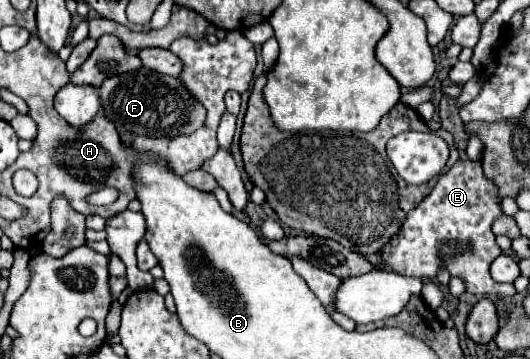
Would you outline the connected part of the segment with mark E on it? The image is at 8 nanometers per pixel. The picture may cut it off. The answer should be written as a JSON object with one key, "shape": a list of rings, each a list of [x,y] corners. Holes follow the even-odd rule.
{"shape":[[[458,160],[446,176],[440,176],[434,190],[408,212],[400,226],[400,232],[390,238],[390,242],[380,250],[382,262],[376,270],[394,272],[400,276],[414,276],[422,280],[434,280],[444,266],[450,276],[458,276],[466,284],[466,292],[474,296],[508,298],[514,296],[514,284],[498,284],[492,280],[488,268],[492,260],[500,254],[496,238],[492,234],[492,222],[504,212],[498,204],[498,186],[486,178],[480,162]],[[444,240],[456,240],[458,252],[450,258],[440,256],[440,246]]]}

